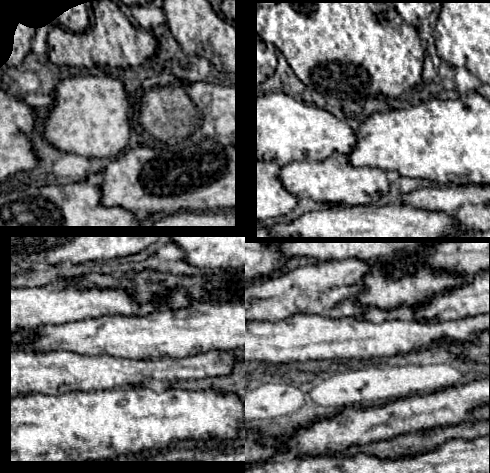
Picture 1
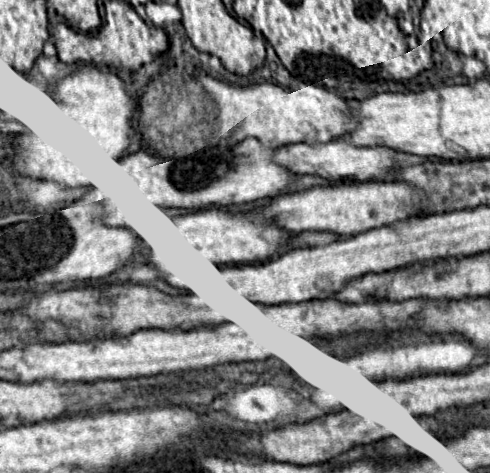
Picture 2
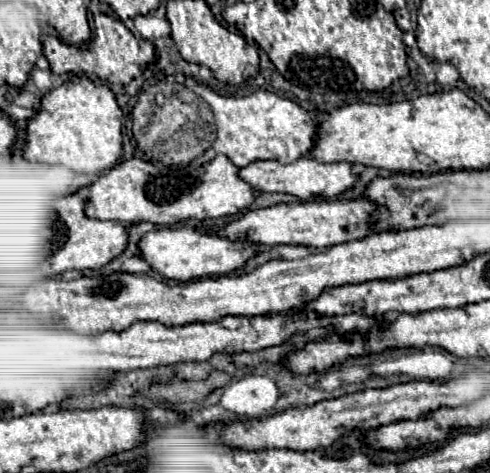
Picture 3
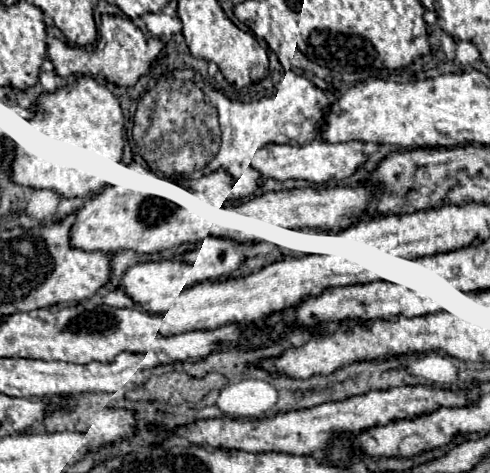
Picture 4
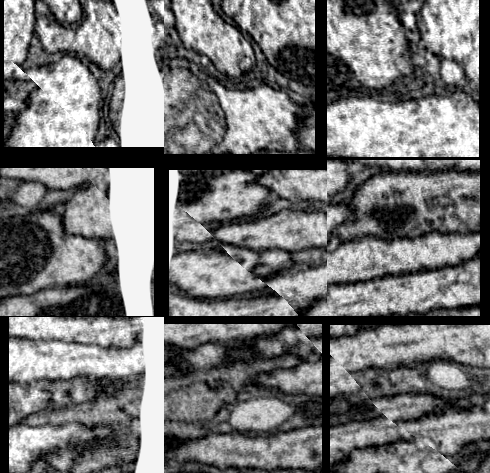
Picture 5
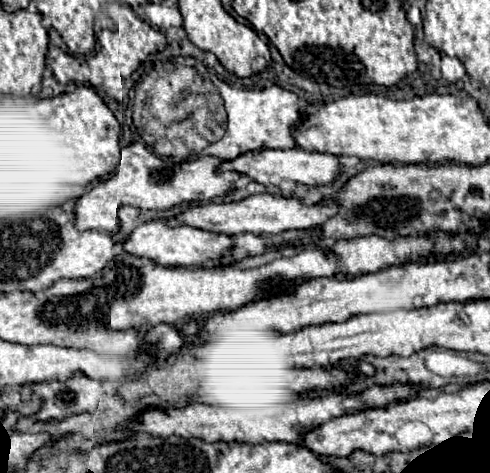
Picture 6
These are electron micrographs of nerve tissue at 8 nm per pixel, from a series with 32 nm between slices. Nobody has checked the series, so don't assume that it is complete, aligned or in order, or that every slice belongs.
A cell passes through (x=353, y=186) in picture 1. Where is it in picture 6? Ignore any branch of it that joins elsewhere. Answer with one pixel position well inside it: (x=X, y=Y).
(x=266, y=168)

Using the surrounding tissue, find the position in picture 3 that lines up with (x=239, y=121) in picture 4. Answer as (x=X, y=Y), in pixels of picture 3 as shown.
(x=235, y=115)

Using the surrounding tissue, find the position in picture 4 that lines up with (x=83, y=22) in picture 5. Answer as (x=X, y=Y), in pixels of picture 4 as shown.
(x=98, y=42)

